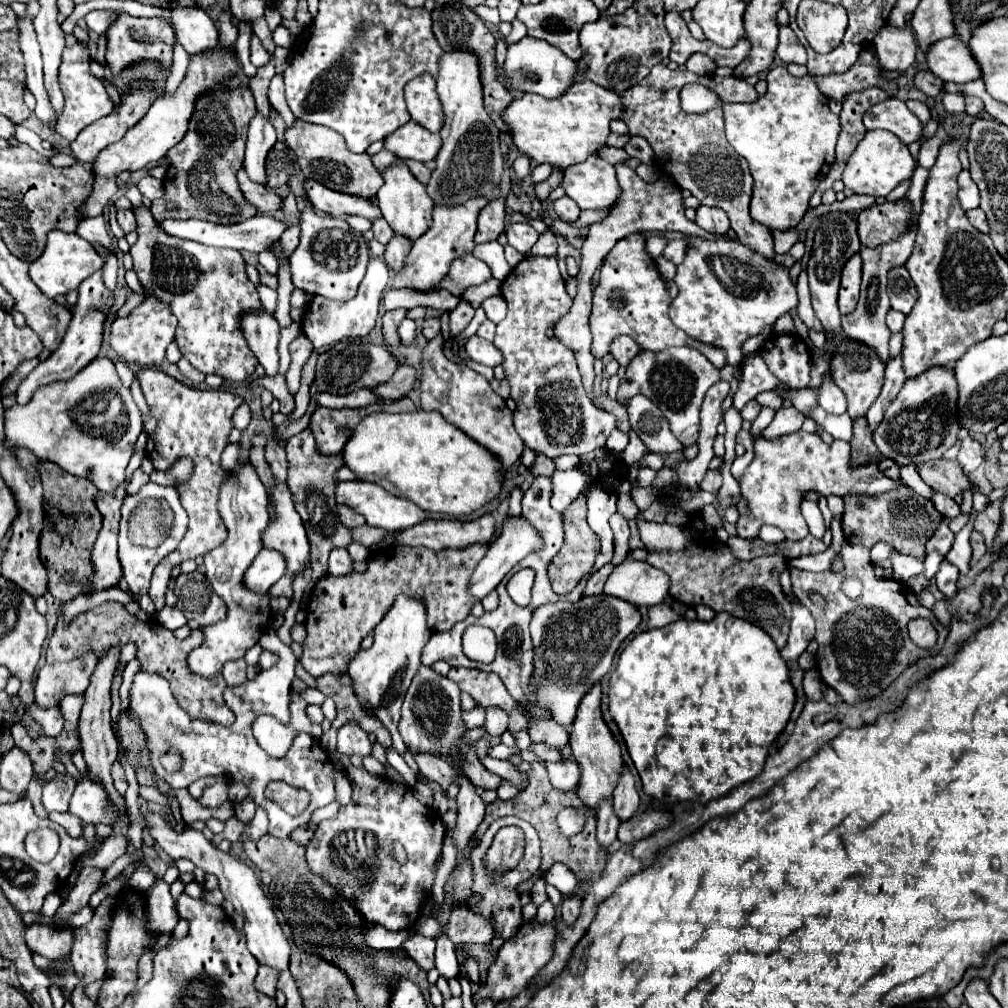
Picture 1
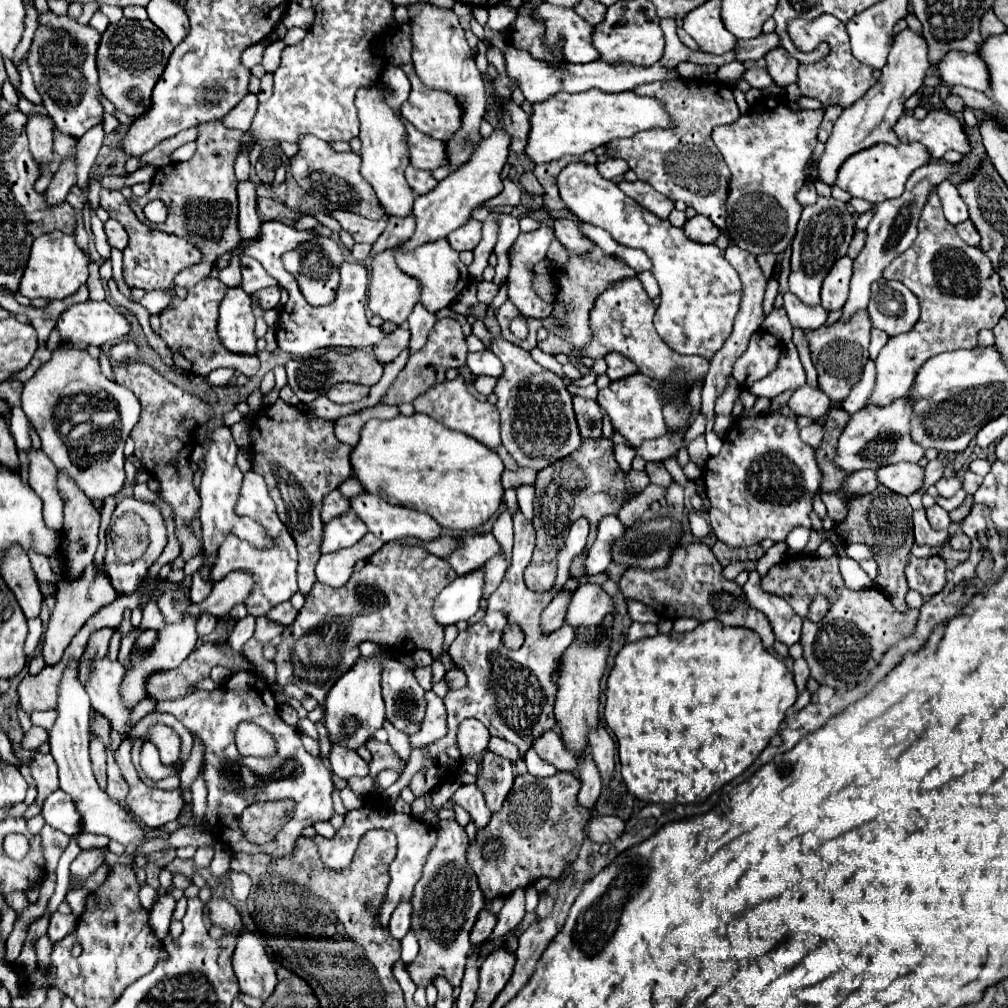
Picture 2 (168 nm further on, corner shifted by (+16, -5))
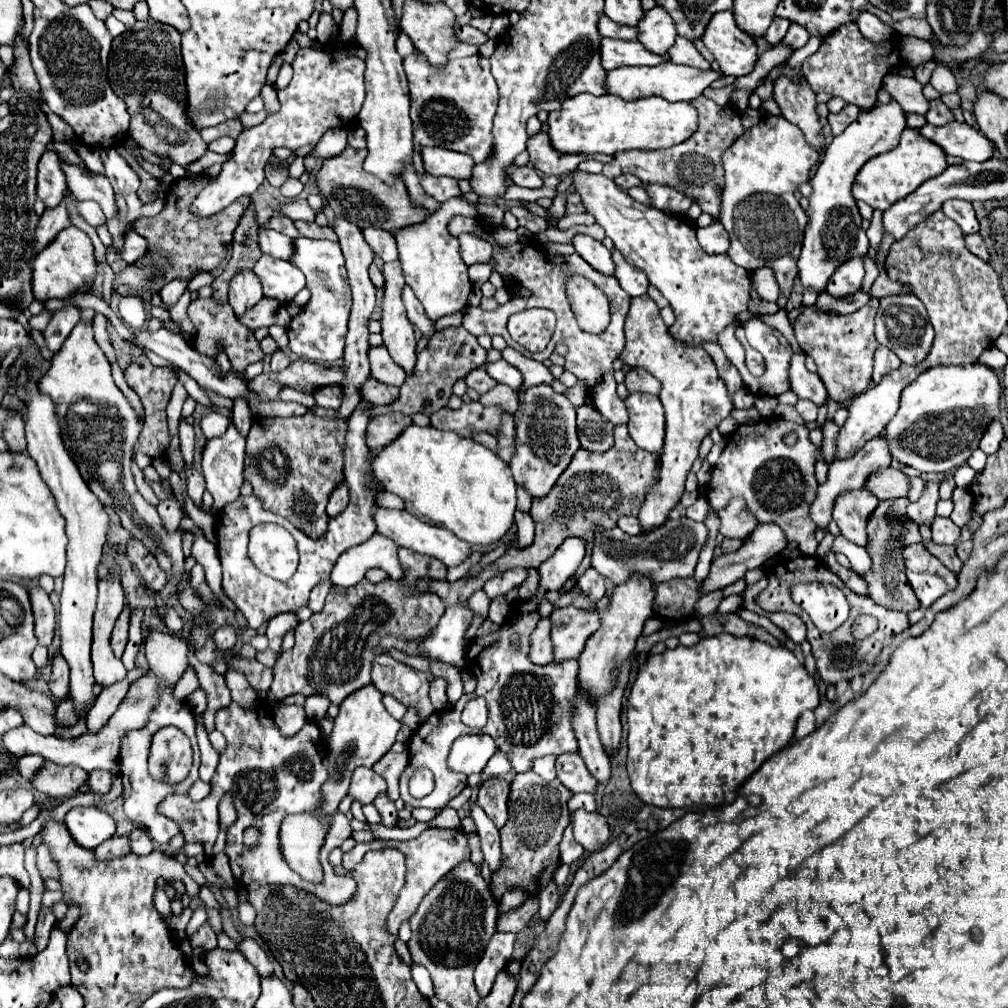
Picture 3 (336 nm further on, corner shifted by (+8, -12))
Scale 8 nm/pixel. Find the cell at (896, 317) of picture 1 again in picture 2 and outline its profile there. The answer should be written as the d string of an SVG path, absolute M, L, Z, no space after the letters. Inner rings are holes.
M872 328L872 342L870 342L870 360L874 360L878 356L878 352L884 348L884 344L888 342L888 334L884 334L882 330Z

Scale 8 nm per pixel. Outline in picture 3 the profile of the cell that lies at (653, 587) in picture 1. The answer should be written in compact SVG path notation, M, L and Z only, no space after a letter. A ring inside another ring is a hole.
M574 605L552 611L552 645L554 661L578 659L586 639L600 629L598 611L576 609Z

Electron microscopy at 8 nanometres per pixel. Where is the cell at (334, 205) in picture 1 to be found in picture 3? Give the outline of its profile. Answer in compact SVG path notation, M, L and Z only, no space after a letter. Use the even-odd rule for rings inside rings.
M368 227L368 229L362 229L362 235L364 235L366 243L372 247L374 255L382 257L382 261L394 261L398 257L396 239L390 231Z

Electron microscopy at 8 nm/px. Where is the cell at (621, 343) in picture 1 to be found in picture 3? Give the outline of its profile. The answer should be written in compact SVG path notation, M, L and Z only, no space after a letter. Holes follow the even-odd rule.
M632 369L626 373L626 389L630 393L638 391L638 393L652 393L652 395L658 395L660 393L660 383L656 377L652 377L648 371L644 369Z

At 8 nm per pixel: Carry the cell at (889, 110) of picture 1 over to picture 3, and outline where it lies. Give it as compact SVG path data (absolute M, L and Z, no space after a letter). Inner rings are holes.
M952 121L944 127L924 125L922 129L918 129L918 133L940 145L946 155L962 157L964 161L986 161L994 151L992 143L980 131L960 121Z

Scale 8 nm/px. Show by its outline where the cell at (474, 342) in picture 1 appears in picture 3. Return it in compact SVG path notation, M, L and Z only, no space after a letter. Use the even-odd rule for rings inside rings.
M504 359L496 361L496 363L486 363L486 373L496 379L498 383L506 383L512 389L518 389L522 383L520 371L516 367L512 367L510 363L506 363Z

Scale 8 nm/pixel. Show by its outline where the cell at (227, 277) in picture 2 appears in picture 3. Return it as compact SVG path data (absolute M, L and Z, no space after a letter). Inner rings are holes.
M260 229L258 243L260 243L262 253L270 253L276 259L288 259L288 255L292 255L292 239L278 231Z

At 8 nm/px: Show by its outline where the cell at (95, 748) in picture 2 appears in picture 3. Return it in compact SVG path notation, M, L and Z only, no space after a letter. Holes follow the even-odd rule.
M92 771L90 773L90 789L94 793L108 793L112 785L112 773L110 771Z

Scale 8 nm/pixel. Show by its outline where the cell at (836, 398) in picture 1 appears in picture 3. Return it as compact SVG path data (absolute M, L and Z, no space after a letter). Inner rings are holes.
M800 399L800 417L806 423L810 423L810 421L816 421L816 415L818 415L818 407L808 399Z

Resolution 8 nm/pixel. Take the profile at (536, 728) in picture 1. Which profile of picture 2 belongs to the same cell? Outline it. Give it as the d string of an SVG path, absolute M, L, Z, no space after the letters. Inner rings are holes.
M552 730L546 732L542 738L536 740L534 750L540 752L540 756L546 762L554 764L562 772L574 772L578 766L576 756L572 756L572 752L568 752L568 748L564 748L564 742L560 740L558 732L552 732Z

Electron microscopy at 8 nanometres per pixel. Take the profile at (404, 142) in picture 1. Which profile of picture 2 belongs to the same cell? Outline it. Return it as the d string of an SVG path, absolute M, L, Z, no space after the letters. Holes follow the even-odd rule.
M404 120L408 130L408 146L410 146L410 164L420 170L434 170L448 164L446 144L442 140L434 140L422 132L418 132L408 120Z

